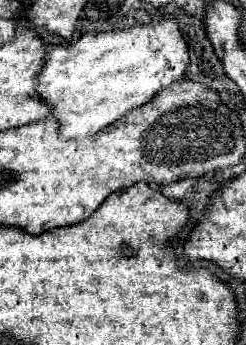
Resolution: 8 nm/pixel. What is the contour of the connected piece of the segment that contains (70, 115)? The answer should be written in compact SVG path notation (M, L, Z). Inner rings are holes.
M159 20L157 24L123 28L117 32L89 32L77 44L61 44L47 52L45 64L37 74L37 96L51 106L51 118L57 120L63 140L87 138L129 114L133 108L149 102L161 88L183 78L189 64L189 48L181 38L175 20Z

